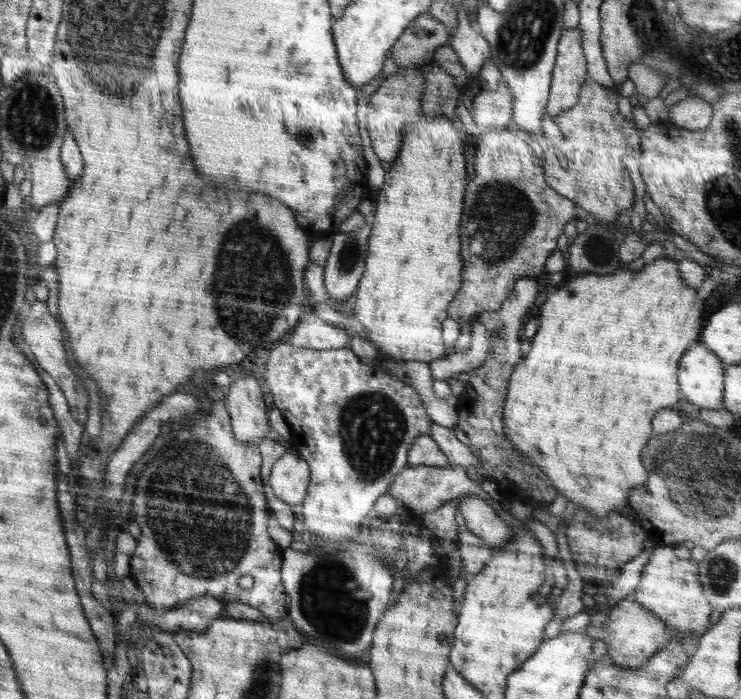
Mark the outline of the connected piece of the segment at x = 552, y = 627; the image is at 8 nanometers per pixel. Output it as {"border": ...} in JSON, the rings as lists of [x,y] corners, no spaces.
{"border":[[[580,578],[578,581],[571,583],[568,579],[568,586],[564,588],[558,599],[551,602],[553,607],[552,621],[548,623],[545,629],[545,638],[554,638],[561,633],[562,622],[564,618],[576,616],[586,608],[582,603],[582,588],[584,580]]]}

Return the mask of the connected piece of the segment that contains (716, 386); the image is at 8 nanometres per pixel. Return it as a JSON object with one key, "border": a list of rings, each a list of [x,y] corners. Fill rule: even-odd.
{"border":[[[696,346],[688,350],[678,368],[680,392],[690,398],[692,404],[701,408],[718,410],[722,404],[724,368],[722,362],[710,352],[709,348]]]}

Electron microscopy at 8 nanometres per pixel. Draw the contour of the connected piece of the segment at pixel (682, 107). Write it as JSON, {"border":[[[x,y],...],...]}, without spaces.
{"border":[[[687,96],[683,100],[681,99],[669,110],[669,122],[690,131],[708,128],[713,116],[711,104],[696,96]]]}

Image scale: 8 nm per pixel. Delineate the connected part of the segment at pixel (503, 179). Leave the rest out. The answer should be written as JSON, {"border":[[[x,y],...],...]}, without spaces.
{"border":[[[514,127],[507,129],[500,129],[484,134],[480,136],[479,141],[476,145],[477,151],[475,155],[475,174],[473,180],[468,180],[466,188],[466,198],[464,198],[464,210],[462,210],[462,222],[460,223],[460,240],[462,240],[462,252],[460,252],[461,259],[463,262],[462,269],[462,284],[457,290],[453,301],[450,302],[448,307],[448,315],[451,317],[457,317],[461,320],[460,332],[462,330],[471,330],[471,323],[477,320],[478,316],[484,312],[484,310],[494,311],[500,310],[502,303],[508,298],[508,295],[514,290],[515,282],[520,277],[533,277],[539,278],[539,276],[545,274],[545,264],[548,257],[552,255],[552,252],[557,251],[558,237],[563,233],[564,226],[567,222],[574,220],[580,210],[573,200],[558,194],[553,188],[550,188],[545,182],[543,168],[540,163],[540,159],[536,157],[532,146],[529,146],[526,142],[525,135],[523,132],[517,131]]]}

